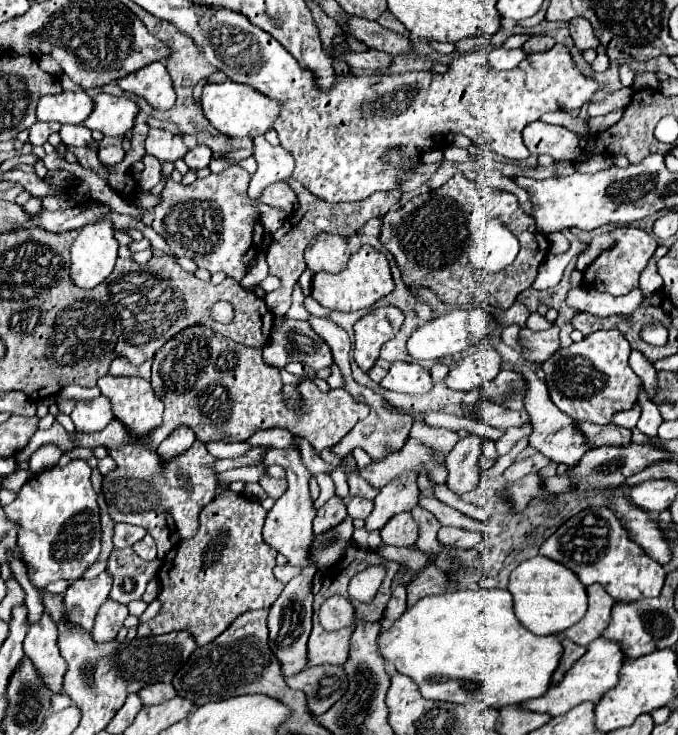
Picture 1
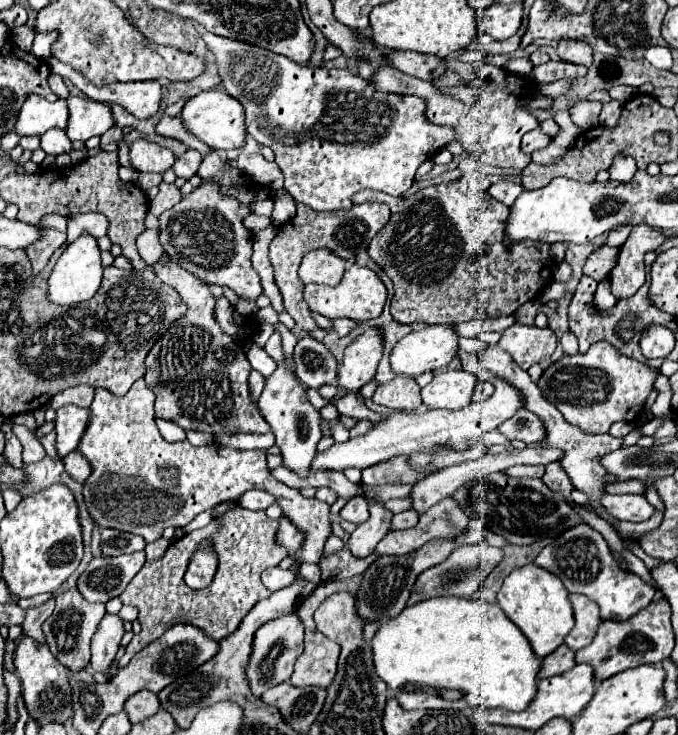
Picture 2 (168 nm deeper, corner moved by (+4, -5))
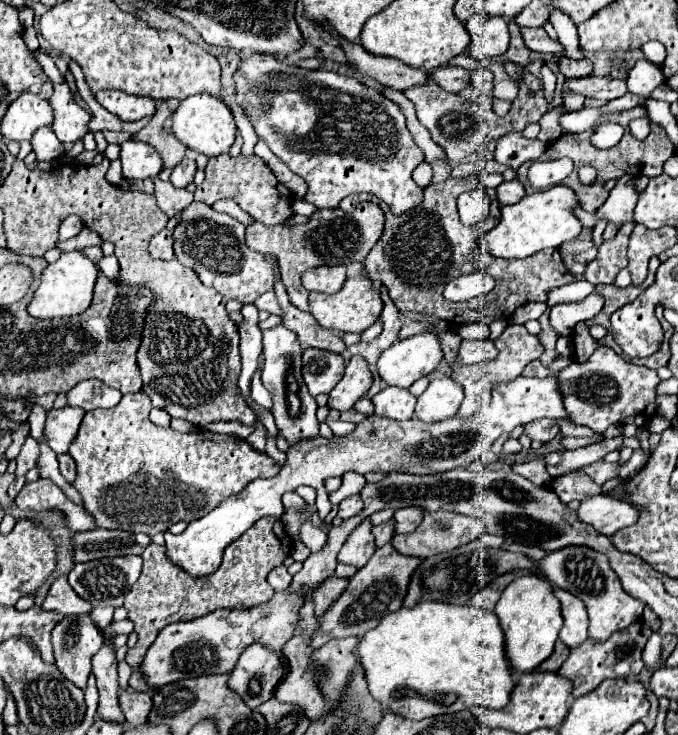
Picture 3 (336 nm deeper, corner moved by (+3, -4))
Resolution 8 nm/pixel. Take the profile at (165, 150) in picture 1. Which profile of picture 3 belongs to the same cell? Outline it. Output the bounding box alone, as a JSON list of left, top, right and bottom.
[120,140,162,180]

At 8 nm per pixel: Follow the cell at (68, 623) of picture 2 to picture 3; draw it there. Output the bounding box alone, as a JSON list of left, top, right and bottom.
[52,612,104,688]

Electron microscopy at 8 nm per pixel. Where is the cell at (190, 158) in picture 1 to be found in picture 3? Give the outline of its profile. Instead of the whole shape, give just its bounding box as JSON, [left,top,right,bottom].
[170,158,196,188]

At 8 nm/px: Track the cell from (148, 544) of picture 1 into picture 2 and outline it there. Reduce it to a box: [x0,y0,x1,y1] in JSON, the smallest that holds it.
[77,551,145,603]

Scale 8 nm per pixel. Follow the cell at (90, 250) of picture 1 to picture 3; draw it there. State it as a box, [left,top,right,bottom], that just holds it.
[28,250,98,320]

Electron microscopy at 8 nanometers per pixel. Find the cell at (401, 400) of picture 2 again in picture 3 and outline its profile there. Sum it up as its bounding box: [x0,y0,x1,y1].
[372,386,416,420]

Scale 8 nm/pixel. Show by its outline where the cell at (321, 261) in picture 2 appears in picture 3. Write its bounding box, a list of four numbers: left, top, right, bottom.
[302,266,346,294]

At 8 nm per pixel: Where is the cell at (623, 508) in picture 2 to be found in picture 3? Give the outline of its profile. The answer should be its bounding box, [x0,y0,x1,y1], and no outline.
[576,494,640,536]

